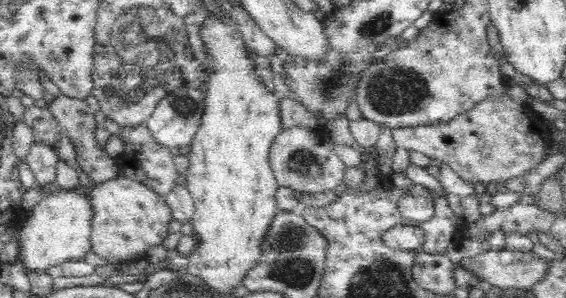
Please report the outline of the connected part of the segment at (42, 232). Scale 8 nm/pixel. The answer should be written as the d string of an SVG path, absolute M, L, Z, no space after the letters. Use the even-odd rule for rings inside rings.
M59 190L38 202L23 221L18 236L18 260L25 273L47 271L63 262L84 260L91 251L91 206L89 197L81 191Z

